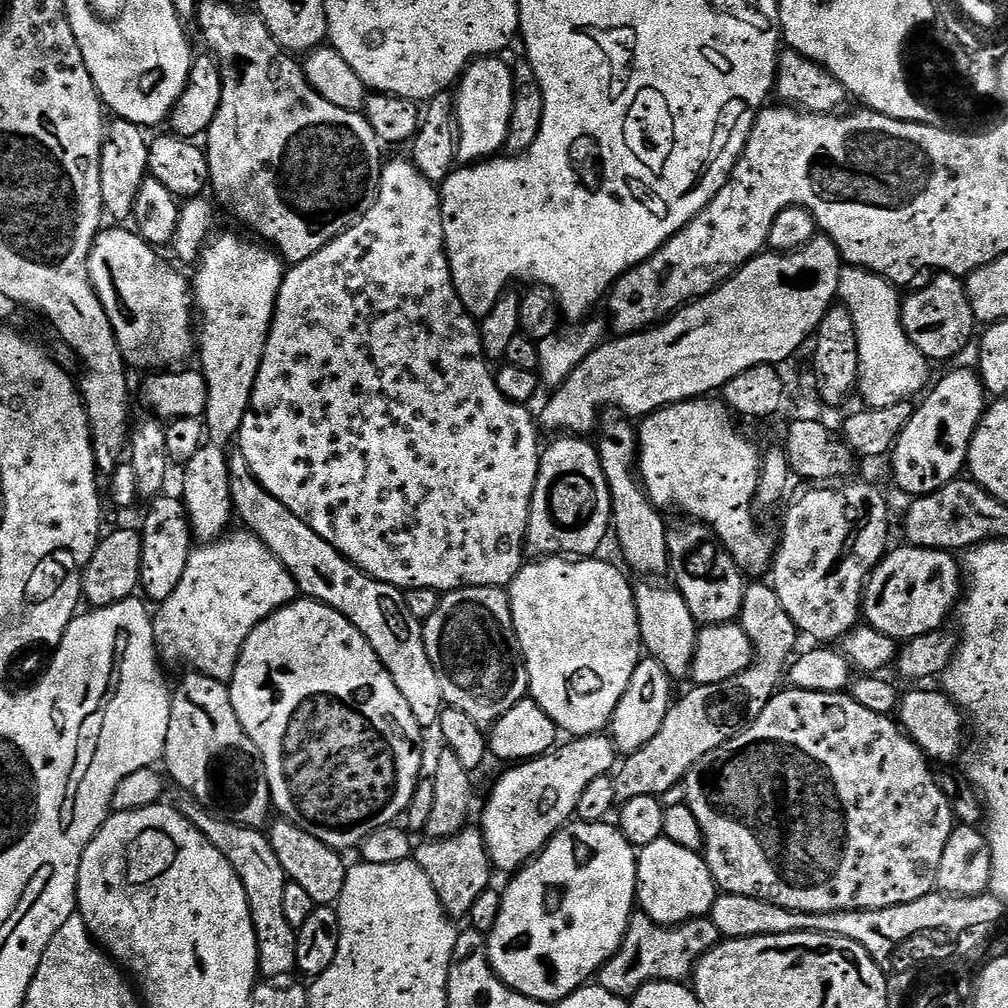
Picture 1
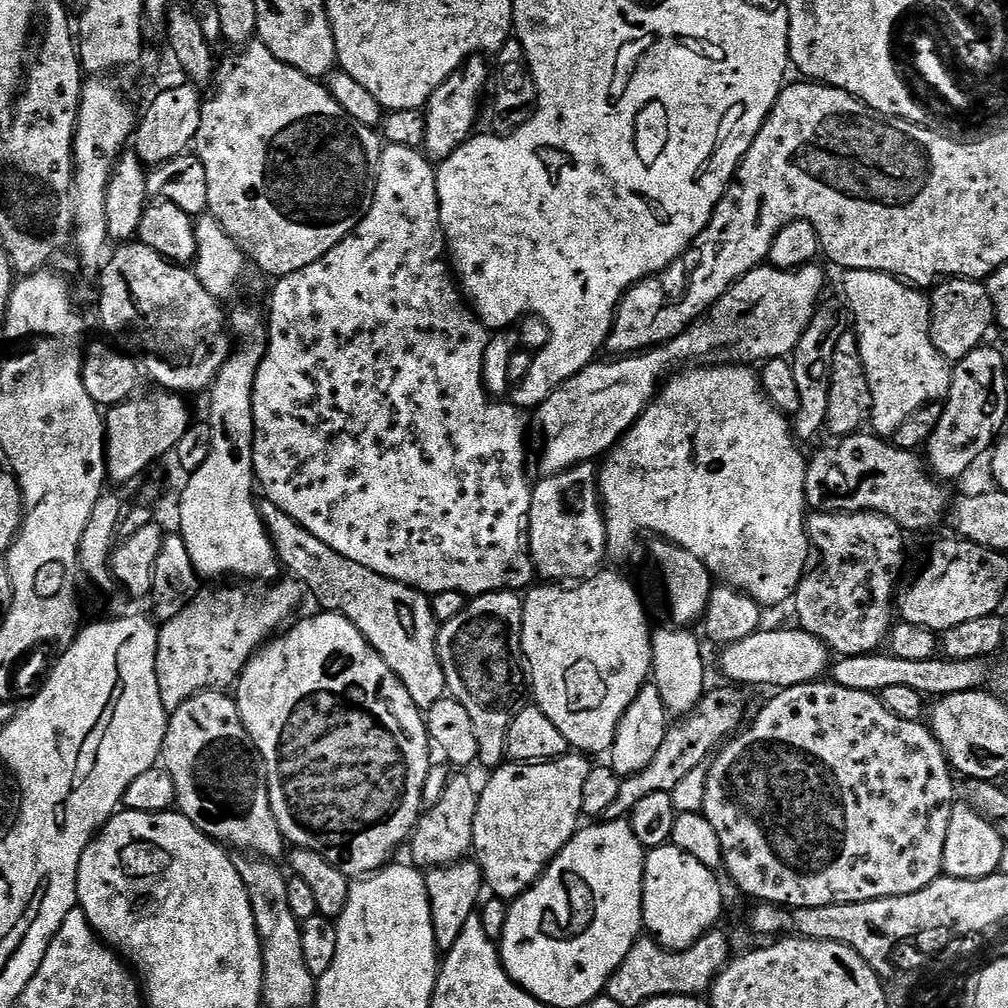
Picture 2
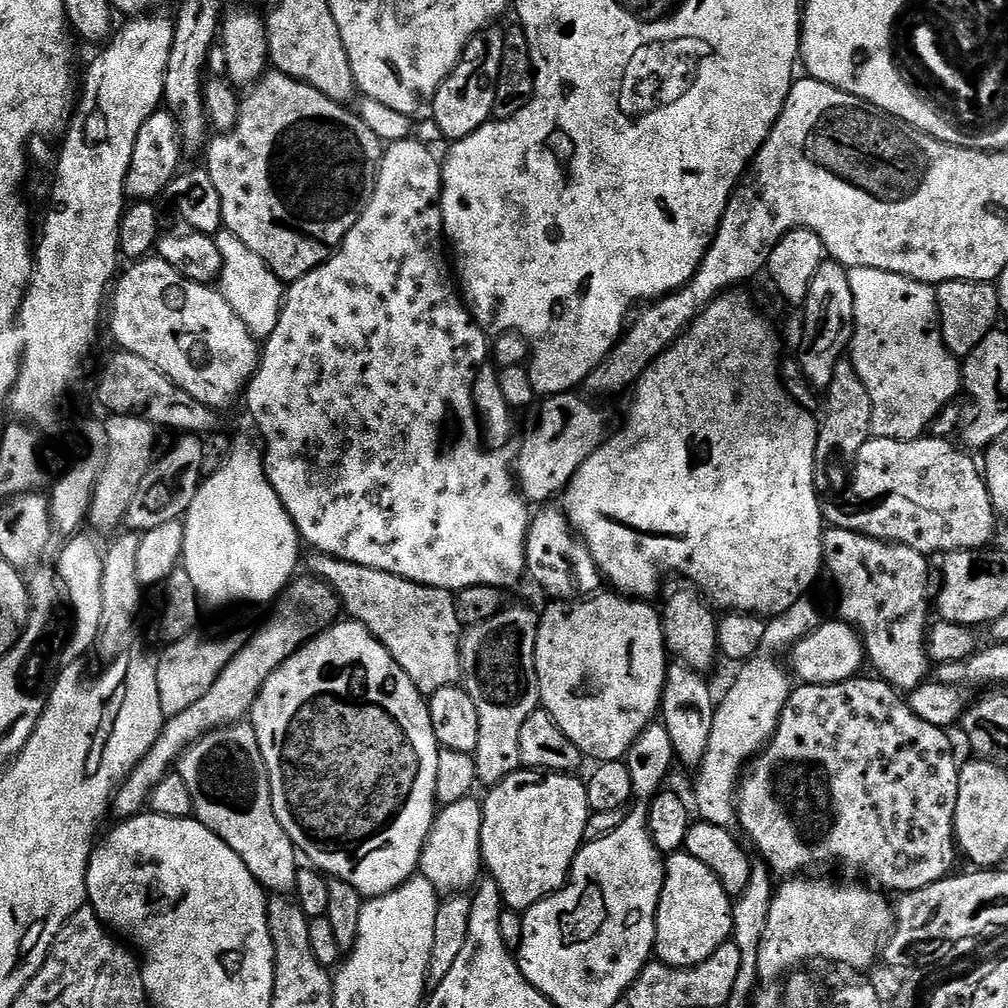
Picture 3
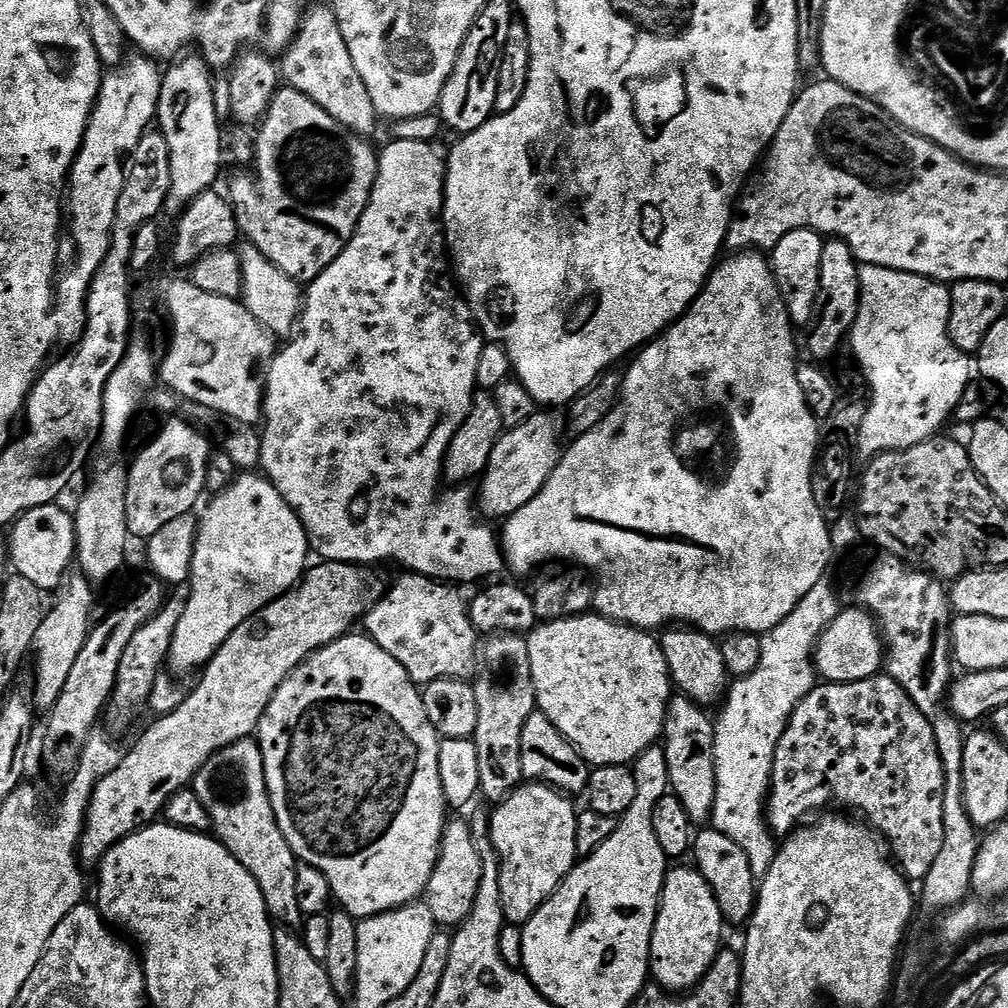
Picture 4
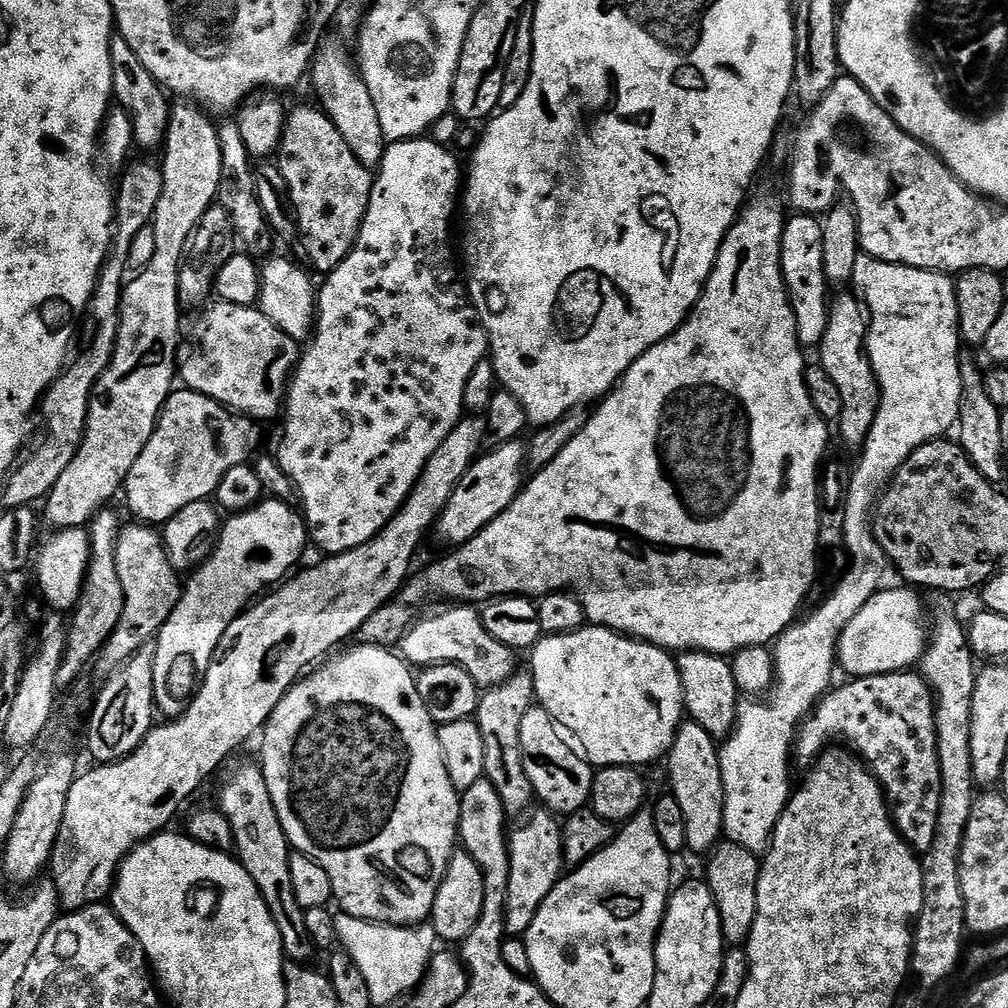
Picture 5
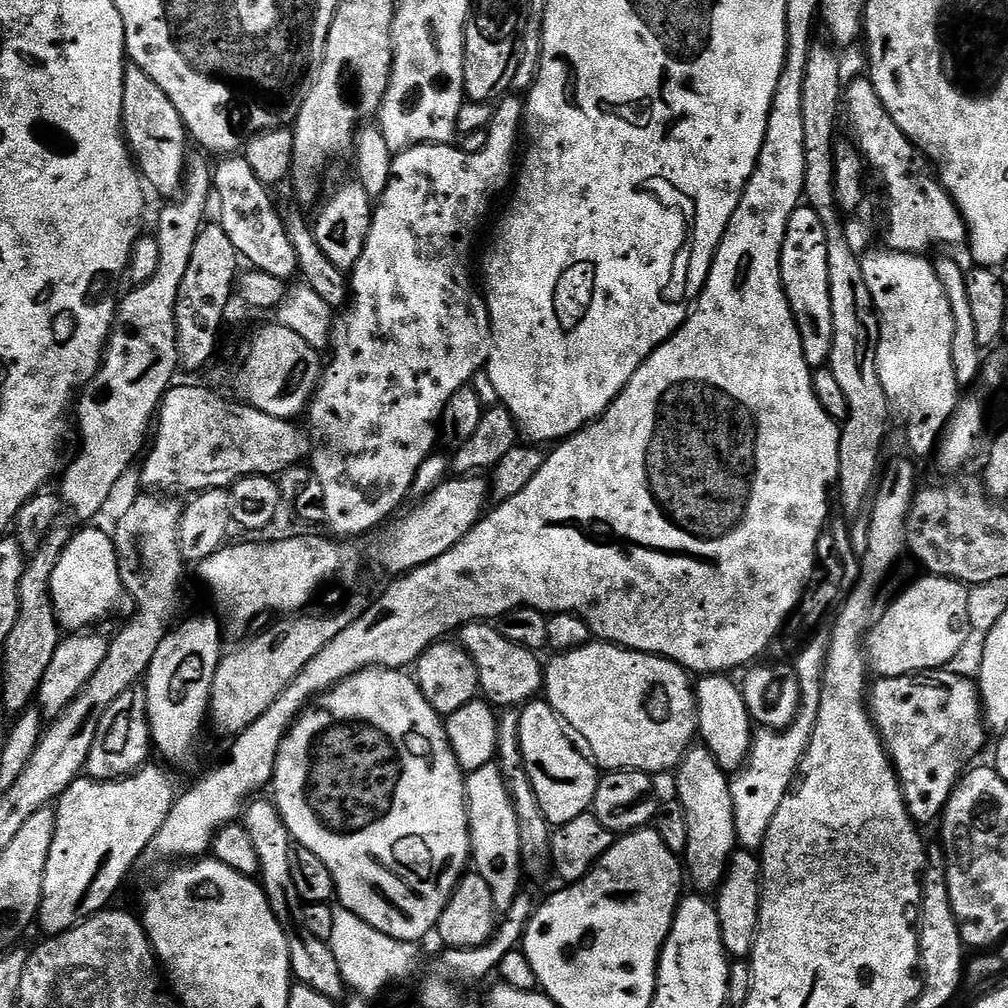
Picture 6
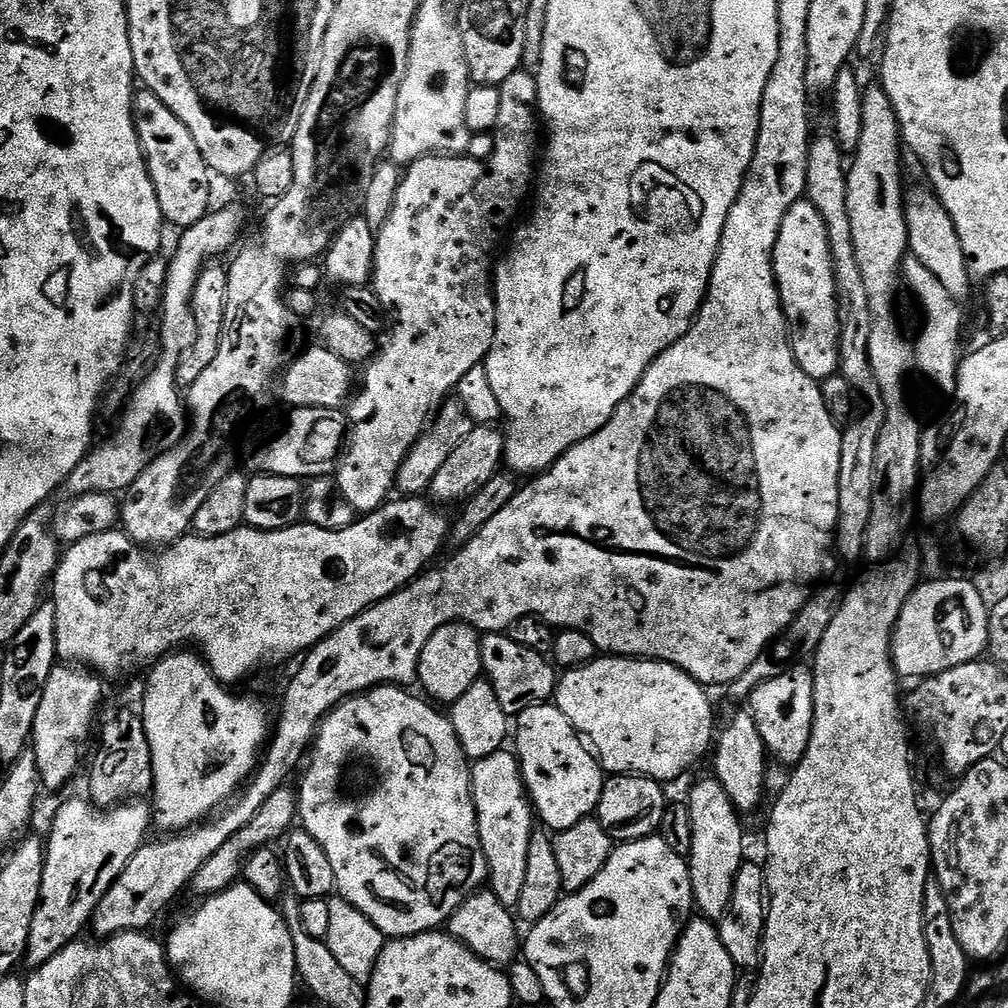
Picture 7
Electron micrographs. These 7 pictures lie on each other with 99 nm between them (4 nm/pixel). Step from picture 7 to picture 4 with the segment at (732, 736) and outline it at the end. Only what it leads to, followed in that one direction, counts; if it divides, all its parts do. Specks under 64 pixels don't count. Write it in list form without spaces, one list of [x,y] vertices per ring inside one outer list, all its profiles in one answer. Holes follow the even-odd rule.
[[[672,626],[663,635],[659,637],[660,649],[668,663],[668,675],[671,676],[673,685],[701,708],[715,709],[730,687],[730,677],[719,643],[699,628],[691,626]]]

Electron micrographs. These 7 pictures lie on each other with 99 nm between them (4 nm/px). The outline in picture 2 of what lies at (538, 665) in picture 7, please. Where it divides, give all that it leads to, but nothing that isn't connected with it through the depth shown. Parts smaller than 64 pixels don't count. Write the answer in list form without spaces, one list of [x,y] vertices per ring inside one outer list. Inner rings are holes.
[[[267,498],[259,501],[260,516],[264,525],[268,527],[268,535],[272,538],[272,545],[276,547],[276,559],[281,565],[284,564],[312,591],[312,596],[321,605],[321,609],[330,612],[339,612],[348,617],[352,624],[364,637],[372,643],[372,648],[388,663],[390,670],[406,686],[410,698],[414,698],[416,705],[421,710],[427,710],[434,706],[434,702],[445,699],[448,683],[444,677],[444,666],[440,662],[437,647],[437,633],[424,632],[424,612],[433,611],[433,601],[423,592],[411,588],[409,584],[403,584],[397,580],[386,578],[382,574],[374,574],[374,570],[366,570],[366,566],[358,566],[358,562],[350,562],[350,558],[342,558],[326,542],[318,542],[310,530],[306,530],[290,514],[278,510],[274,502]]]

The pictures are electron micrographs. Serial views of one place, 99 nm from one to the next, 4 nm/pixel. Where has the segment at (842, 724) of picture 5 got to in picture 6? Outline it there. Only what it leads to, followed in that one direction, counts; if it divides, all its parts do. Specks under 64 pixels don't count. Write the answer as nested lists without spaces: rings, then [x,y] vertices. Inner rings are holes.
[[[943,667],[932,668],[928,672],[911,672],[909,676],[885,676],[871,685],[866,696],[872,719],[876,721],[884,749],[888,751],[896,771],[908,812],[920,826],[935,825],[943,817],[950,794],[990,736],[989,729],[985,727],[977,681],[971,675],[959,676],[948,671],[952,670]]]

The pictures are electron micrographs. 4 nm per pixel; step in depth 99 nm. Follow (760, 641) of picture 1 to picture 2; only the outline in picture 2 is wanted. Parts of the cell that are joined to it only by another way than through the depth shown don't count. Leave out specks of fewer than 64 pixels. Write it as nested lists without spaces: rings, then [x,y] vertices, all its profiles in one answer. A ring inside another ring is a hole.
[[[740,686],[724,687],[728,688],[716,688],[713,692],[712,689],[705,691],[698,706],[669,727],[661,749],[658,750],[654,762],[646,766],[646,770],[621,779],[618,786],[618,798],[614,798],[614,803],[603,814],[605,821],[625,819],[634,810],[634,806],[638,806],[638,802],[642,802],[642,798],[650,794],[672,793],[678,786],[678,782],[686,778],[686,774],[701,767],[705,763],[703,760],[707,761],[745,723],[744,715],[748,712],[748,696],[744,692],[747,691]]]

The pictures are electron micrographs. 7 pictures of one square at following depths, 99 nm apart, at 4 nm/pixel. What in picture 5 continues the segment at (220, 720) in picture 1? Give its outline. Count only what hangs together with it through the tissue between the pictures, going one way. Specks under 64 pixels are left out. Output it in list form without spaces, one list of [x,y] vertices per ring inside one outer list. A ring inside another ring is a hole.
[[[259,763],[248,764],[240,768],[220,788],[220,804],[218,811],[225,816],[234,830],[234,852],[240,865],[254,878],[270,914],[274,918],[274,926],[278,926],[278,934],[282,938],[285,957],[292,962],[308,962],[314,955],[310,942],[310,934],[306,931],[304,908],[298,906],[298,898],[294,895],[294,885],[290,879],[290,845],[282,830],[282,822],[278,822],[278,810],[274,810],[274,798],[270,798],[270,790],[266,786],[263,767]]]

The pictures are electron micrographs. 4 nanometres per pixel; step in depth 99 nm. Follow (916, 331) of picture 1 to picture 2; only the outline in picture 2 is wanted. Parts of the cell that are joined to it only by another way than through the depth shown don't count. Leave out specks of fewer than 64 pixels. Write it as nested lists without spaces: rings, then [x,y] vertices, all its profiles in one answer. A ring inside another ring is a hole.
[[[944,278],[931,289],[930,301],[930,338],[949,362],[966,358],[966,354],[970,354],[987,341],[984,339],[987,338],[988,331],[994,328],[996,314],[987,283],[979,280]]]

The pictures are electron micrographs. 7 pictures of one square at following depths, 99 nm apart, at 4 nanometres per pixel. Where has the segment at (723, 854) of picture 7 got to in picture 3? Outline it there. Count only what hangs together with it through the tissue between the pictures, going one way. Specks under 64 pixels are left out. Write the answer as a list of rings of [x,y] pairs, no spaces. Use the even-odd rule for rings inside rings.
[[[672,662],[668,665],[668,676],[664,679],[664,693],[660,699],[660,710],[658,713],[659,719],[666,726],[666,734],[670,734],[670,742],[674,742],[674,750],[676,751],[676,760],[679,763],[684,763],[686,767],[692,768],[691,770],[699,769],[700,763],[704,761],[706,754],[706,746],[710,746],[710,726],[714,726],[714,714],[716,713],[716,704],[714,703],[714,696],[712,700],[712,688],[704,681],[705,677],[697,672],[695,668],[691,668],[689,664],[683,662]]]

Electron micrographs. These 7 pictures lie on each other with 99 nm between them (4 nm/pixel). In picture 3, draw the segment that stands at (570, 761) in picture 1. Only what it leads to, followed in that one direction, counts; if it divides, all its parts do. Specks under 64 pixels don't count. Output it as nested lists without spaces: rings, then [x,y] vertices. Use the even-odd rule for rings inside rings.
[[[521,770],[510,774],[502,782],[491,785],[487,789],[488,797],[482,800],[482,858],[487,875],[496,881],[498,890],[504,899],[505,909],[523,914],[530,906],[534,906],[539,900],[544,900],[548,896],[553,896],[559,888],[563,888],[568,881],[568,871],[572,869],[572,863],[577,854],[580,853],[582,845],[585,843],[586,822],[590,815],[588,799],[586,798],[587,783],[583,779],[579,780],[579,775],[566,772],[550,772],[544,770]]]

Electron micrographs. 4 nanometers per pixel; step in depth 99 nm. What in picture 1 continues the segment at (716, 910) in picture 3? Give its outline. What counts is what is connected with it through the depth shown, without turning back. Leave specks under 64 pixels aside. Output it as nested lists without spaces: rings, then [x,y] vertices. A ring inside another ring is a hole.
[[[661,838],[650,842],[650,846],[639,849],[636,858],[636,894],[639,911],[646,913],[656,924],[671,926],[685,924],[696,916],[708,916],[716,901],[718,889],[708,869],[708,863],[700,852],[691,852],[686,850],[686,846],[678,846],[678,842]]]

